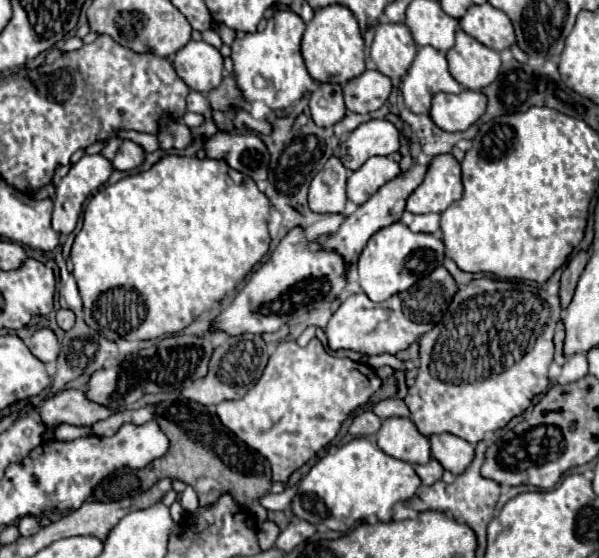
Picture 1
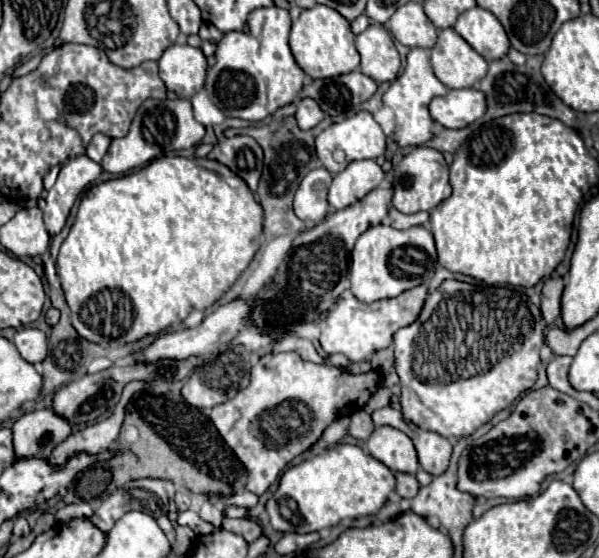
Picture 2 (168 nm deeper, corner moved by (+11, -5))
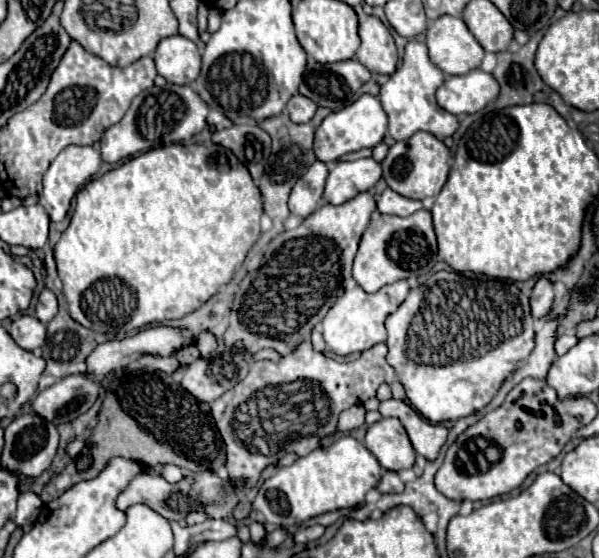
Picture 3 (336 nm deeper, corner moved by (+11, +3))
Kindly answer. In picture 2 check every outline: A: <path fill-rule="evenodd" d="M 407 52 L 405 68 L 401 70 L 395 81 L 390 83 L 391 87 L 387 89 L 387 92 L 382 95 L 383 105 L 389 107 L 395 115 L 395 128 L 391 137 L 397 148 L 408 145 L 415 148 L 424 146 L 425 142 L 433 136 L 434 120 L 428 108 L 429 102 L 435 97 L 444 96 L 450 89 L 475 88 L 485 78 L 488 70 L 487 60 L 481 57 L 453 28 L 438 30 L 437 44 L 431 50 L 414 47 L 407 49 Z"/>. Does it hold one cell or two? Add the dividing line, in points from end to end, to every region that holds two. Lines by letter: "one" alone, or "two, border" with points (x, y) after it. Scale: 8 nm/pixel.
A: two, border (430, 50), (429, 62), (432, 72), (448, 89)

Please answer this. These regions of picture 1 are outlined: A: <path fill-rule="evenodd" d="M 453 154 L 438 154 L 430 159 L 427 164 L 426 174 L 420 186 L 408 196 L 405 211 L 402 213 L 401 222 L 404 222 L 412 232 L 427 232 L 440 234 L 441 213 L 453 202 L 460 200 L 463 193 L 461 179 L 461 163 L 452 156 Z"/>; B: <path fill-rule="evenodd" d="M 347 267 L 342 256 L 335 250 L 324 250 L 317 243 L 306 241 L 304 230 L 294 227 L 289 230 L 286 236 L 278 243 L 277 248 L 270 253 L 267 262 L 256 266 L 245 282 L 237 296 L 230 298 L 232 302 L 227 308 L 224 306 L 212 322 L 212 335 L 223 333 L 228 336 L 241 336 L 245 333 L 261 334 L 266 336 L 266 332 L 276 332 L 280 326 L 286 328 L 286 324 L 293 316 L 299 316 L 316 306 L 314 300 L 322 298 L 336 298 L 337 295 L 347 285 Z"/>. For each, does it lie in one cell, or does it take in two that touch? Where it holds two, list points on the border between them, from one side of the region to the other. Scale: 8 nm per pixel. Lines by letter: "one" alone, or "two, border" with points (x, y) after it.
A: two, border (405, 211), (417, 214), (427, 212), (440, 213)
B: one

